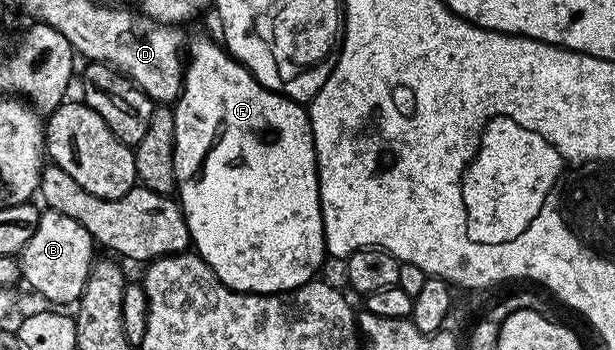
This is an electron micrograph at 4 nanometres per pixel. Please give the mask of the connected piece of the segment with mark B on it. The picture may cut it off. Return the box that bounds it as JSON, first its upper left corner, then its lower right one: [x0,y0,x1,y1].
[18,208,97,307]

